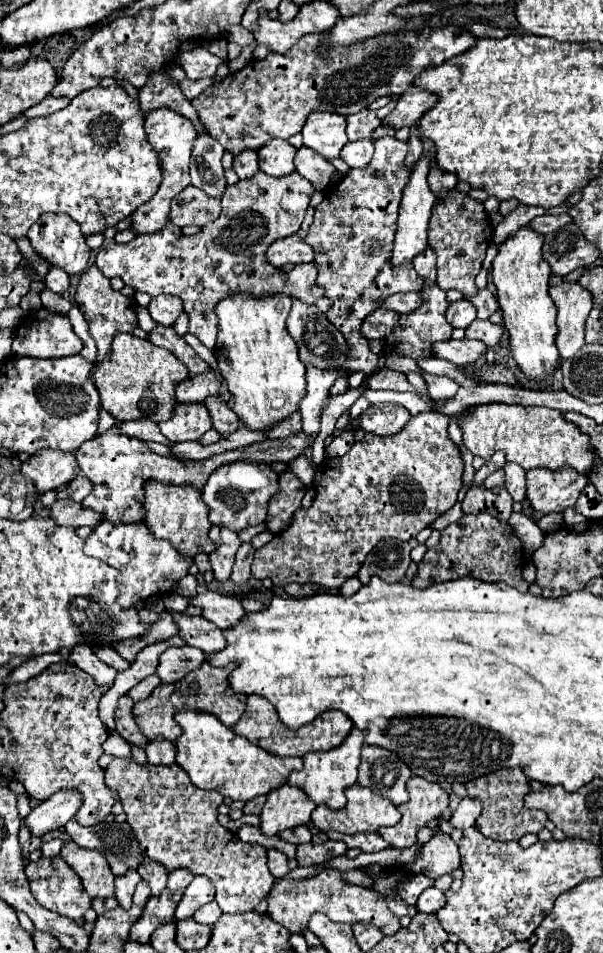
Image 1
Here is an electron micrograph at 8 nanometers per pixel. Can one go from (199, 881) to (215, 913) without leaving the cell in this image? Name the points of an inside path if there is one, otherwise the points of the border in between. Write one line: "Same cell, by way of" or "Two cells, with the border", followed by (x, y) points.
Two cells, with the border (192, 917), (194, 915), (194, 912), (196, 912), (198, 908), (205, 906), (206, 904), (208, 904), (208, 902), (212, 902), (212, 900), (215, 900)

